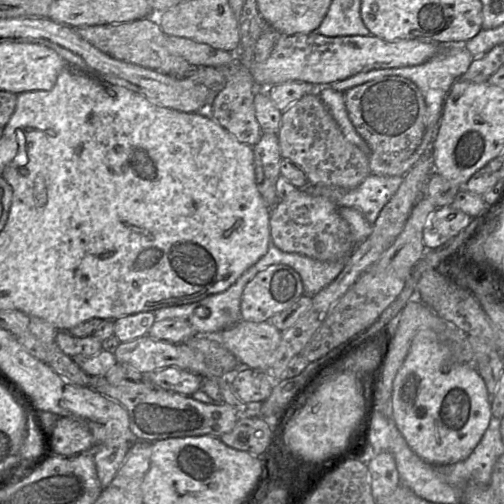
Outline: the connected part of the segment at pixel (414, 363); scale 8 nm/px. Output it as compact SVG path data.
M413 340L392 386L392 421L408 447L433 465L466 459L479 443L491 419L491 398L472 364L458 362L437 342Z

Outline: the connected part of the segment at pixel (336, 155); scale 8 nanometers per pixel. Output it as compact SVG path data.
M309 92L282 111L277 136L282 158L290 160L303 171L308 185L333 185L353 189L371 174L369 155L347 140L315 92Z

